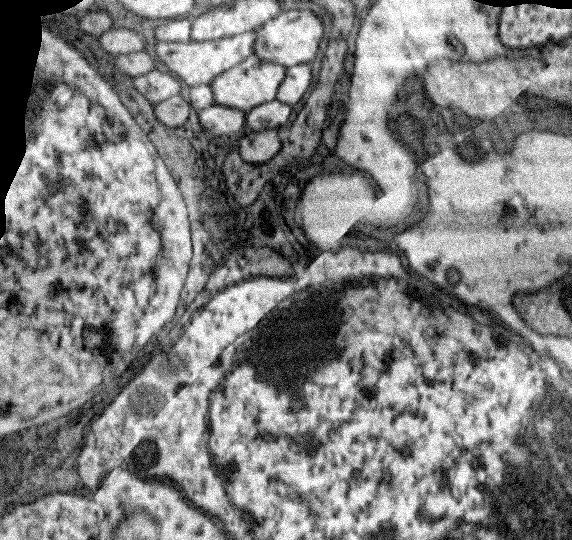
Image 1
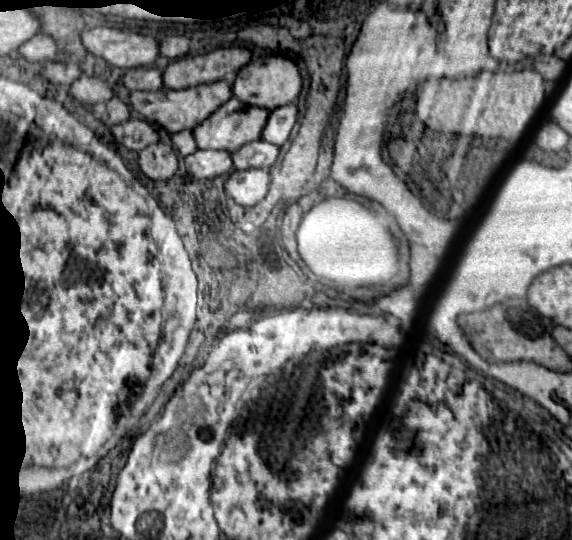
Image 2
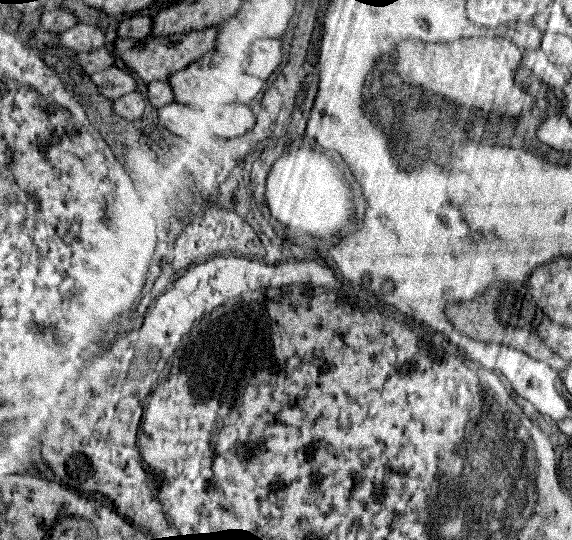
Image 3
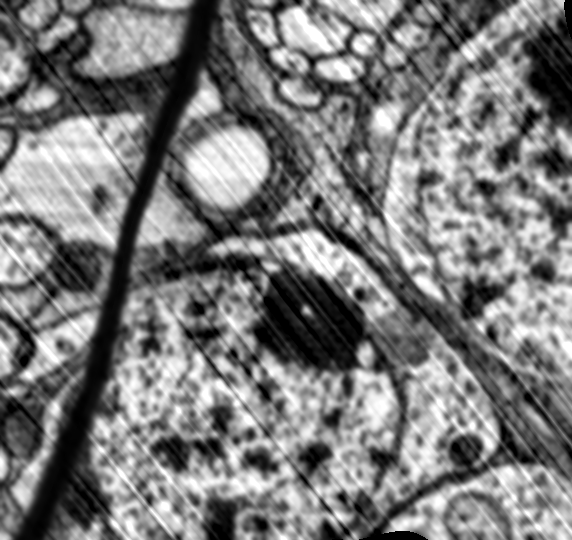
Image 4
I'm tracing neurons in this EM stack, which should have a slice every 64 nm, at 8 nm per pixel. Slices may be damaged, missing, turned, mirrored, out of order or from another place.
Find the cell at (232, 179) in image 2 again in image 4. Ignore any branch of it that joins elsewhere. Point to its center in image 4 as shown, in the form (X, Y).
(302, 93)

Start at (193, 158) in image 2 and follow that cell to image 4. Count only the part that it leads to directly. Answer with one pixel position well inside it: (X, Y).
(346, 69)

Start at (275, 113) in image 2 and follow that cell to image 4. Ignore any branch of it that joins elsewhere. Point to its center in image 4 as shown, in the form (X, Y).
(260, 22)

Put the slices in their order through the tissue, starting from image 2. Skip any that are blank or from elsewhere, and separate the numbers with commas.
2, 1, 3, 4

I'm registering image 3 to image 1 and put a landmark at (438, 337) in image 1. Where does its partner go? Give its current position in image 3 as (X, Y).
(372, 347)

